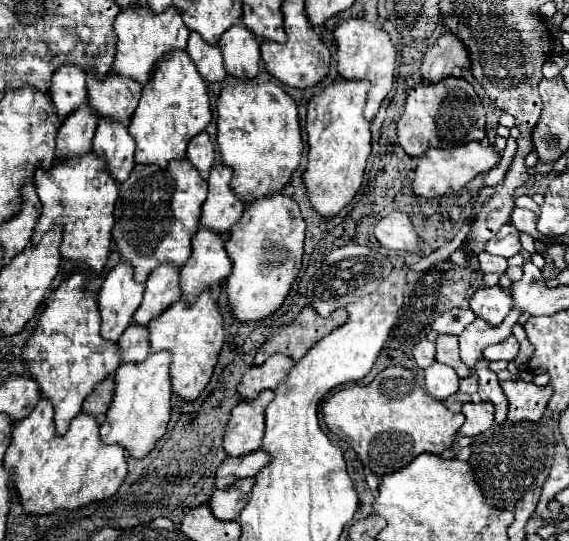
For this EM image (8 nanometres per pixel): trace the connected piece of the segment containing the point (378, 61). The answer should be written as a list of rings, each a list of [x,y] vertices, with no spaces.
[[[345,19],[335,29],[335,41],[337,41],[337,71],[341,79],[347,81],[369,81],[371,89],[367,93],[367,105],[365,105],[365,119],[373,121],[373,117],[379,113],[379,107],[387,93],[393,89],[393,71],[395,71],[395,45],[391,43],[391,37],[377,25],[365,19]]]

